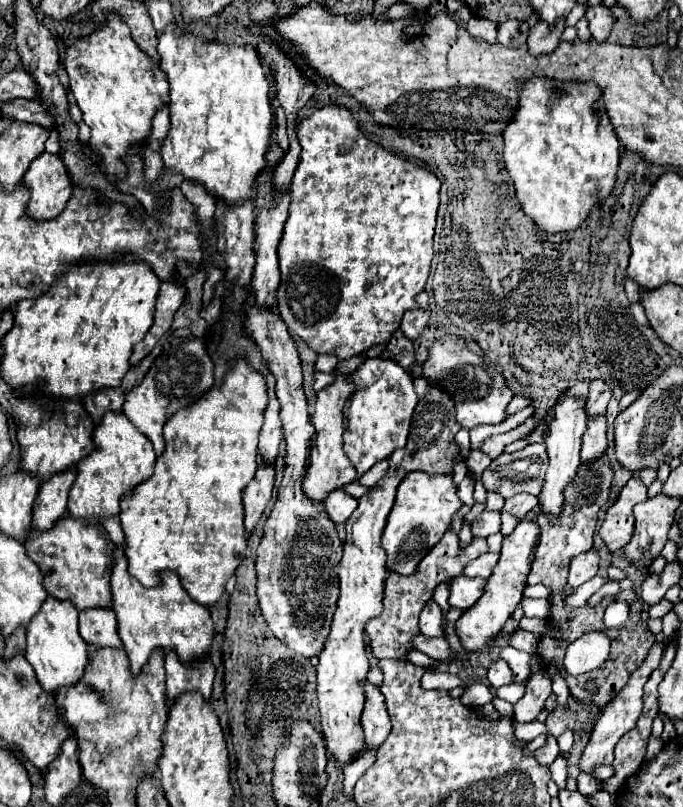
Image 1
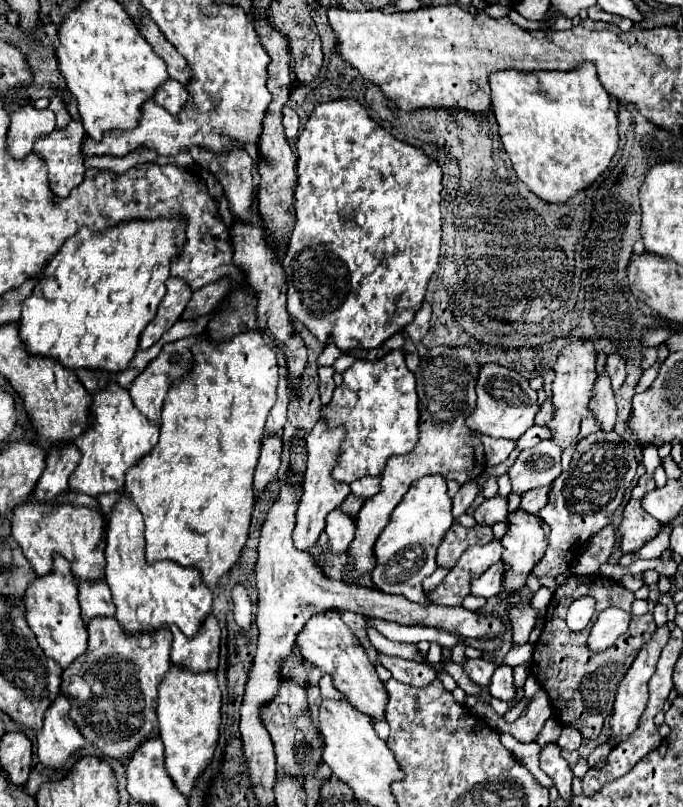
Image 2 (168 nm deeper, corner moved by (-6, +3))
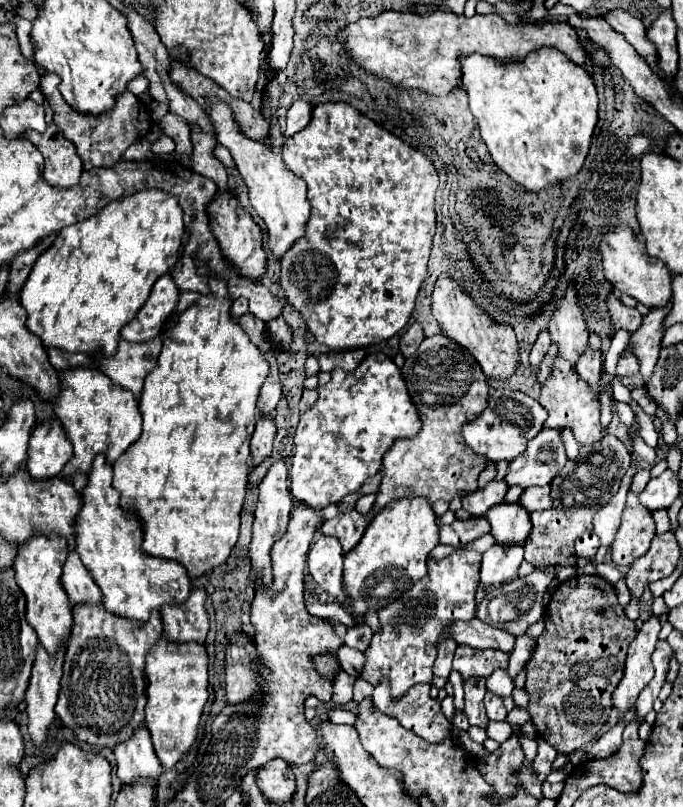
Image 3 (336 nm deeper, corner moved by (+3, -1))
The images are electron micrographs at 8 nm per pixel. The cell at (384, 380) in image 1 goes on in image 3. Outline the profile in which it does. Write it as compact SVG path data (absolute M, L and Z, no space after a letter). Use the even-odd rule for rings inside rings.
M372 353L358 365L358 369L350 373L334 369L330 375L332 379L326 385L318 387L318 401L314 403L314 407L300 417L294 437L296 451L290 469L290 491L294 499L314 509L322 509L330 503L340 501L344 495L358 491L368 477L380 471L382 457L394 445L394 441L414 437L422 427L418 409L410 399L402 373L388 355Z

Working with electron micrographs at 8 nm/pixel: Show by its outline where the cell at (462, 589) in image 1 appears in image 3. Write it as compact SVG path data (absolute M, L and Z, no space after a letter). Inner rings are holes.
M494 545L482 555L480 585L500 587L504 581L518 577L518 567L522 563L522 545Z

